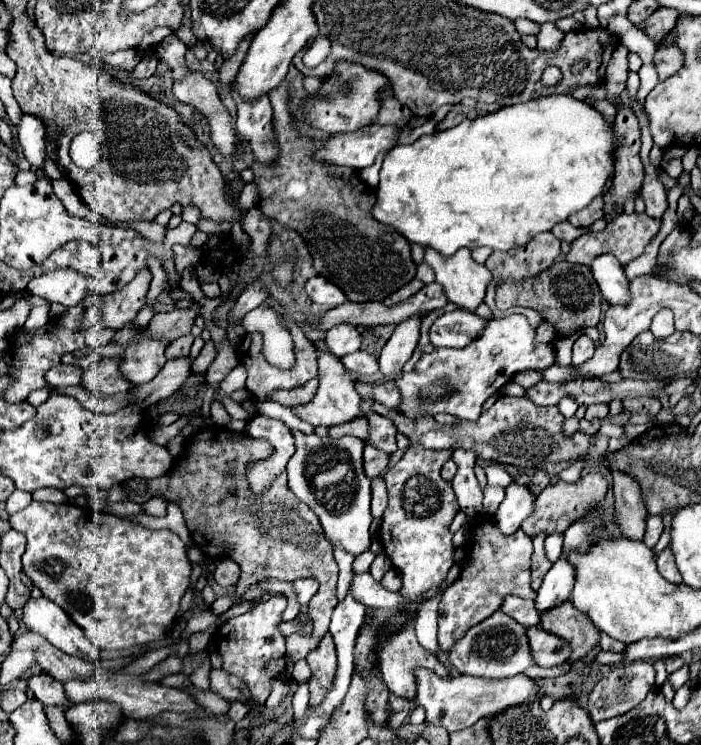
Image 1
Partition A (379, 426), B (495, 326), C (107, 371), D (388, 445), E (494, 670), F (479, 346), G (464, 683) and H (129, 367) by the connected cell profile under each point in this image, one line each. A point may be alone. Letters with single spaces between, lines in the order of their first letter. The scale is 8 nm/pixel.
A D
B F
C
E
G
H

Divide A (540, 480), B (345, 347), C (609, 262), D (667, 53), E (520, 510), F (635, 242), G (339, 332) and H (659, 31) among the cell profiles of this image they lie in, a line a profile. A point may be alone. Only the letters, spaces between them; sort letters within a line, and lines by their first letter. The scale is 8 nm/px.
A
B G
C
D
E
F
H

